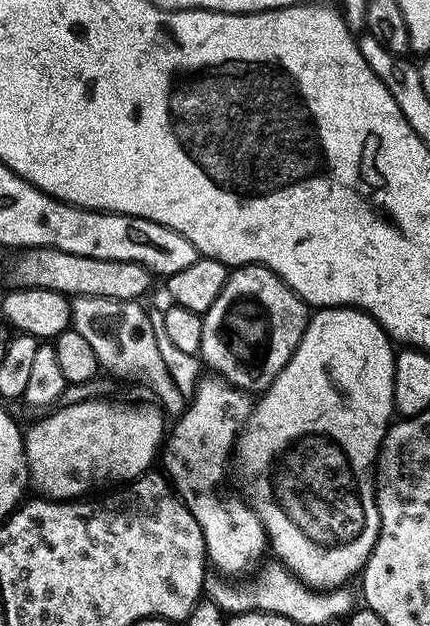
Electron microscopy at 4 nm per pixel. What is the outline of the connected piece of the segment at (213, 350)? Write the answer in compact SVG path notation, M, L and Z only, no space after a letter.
M247 265L245 267L235 268L230 274L224 291L220 291L220 299L216 299L216 303L212 303L212 307L203 316L204 339L202 340L200 361L203 361L203 363L210 368L207 370L209 370L213 376L225 381L226 384L231 385L232 388L241 389L242 392L251 395L262 395L273 386L274 380L286 370L288 363L293 359L295 351L298 350L300 343L304 339L305 332L308 331L311 316L311 306L307 305L302 298L297 297L297 295L295 295L293 291L271 271L271 269L265 269L263 265Z

